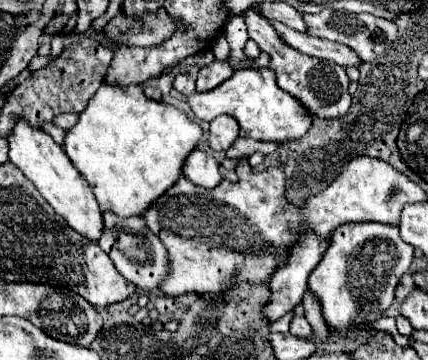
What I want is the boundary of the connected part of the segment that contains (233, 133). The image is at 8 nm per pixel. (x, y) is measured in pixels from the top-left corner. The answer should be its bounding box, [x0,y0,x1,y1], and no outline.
[206,116,238,152]

